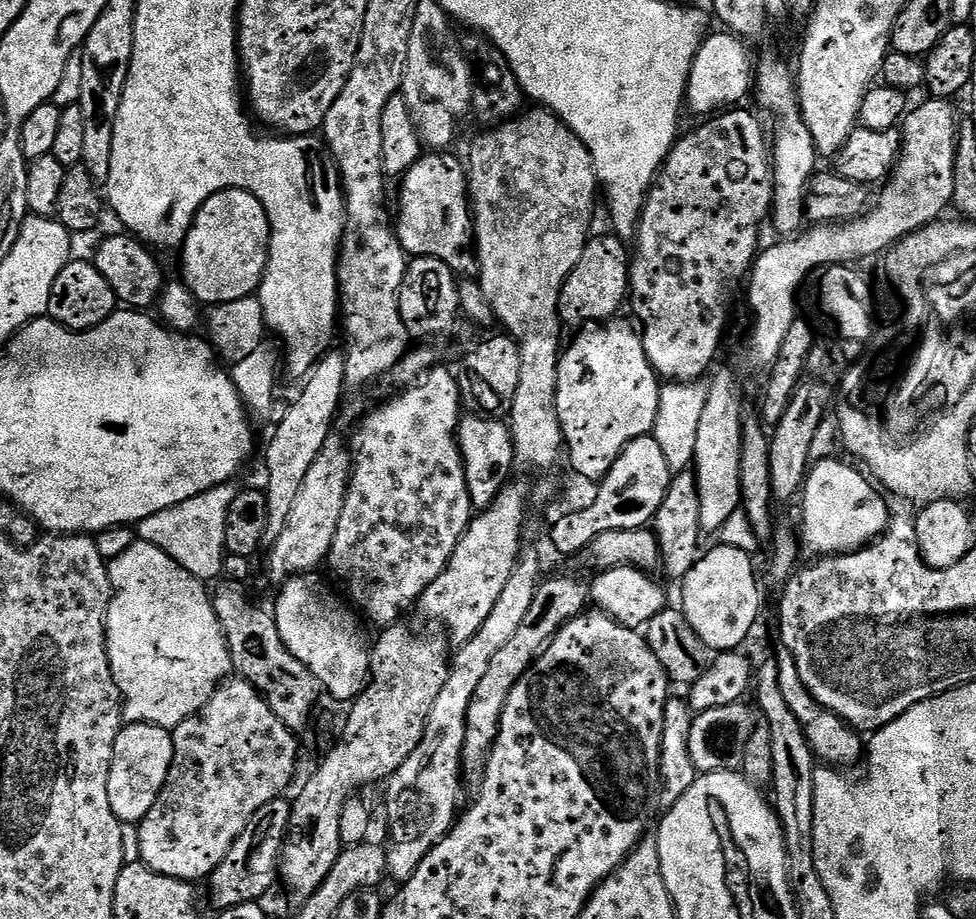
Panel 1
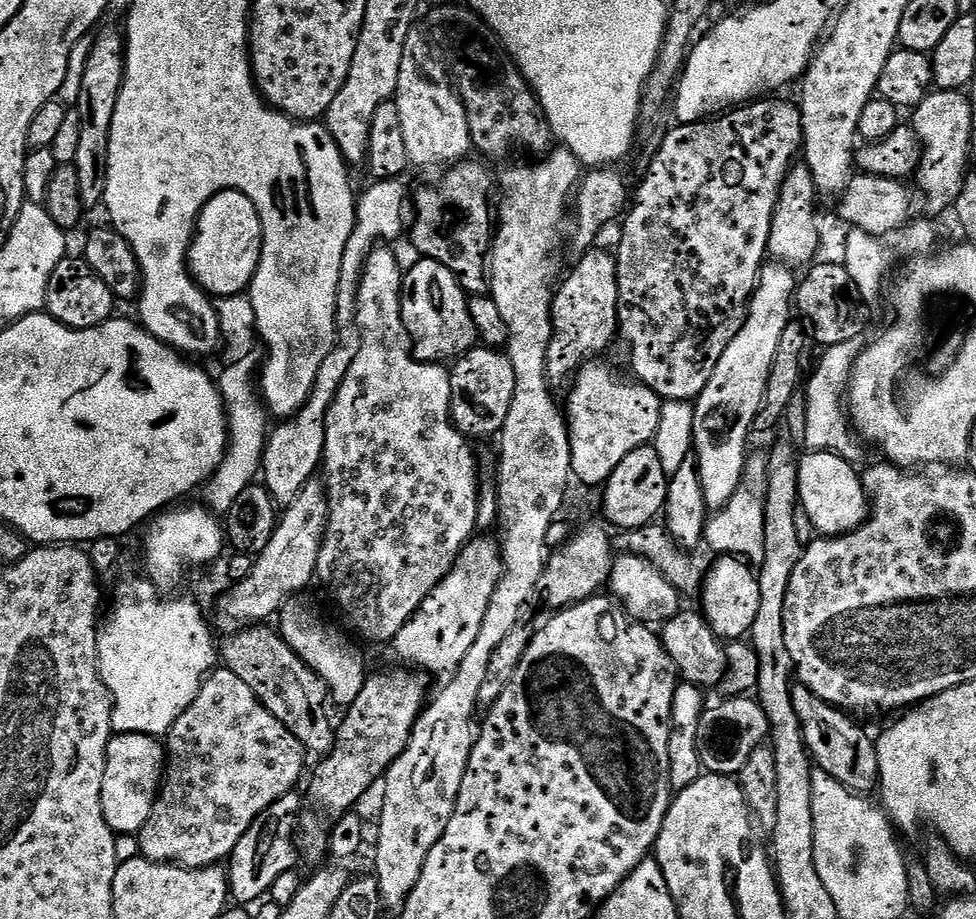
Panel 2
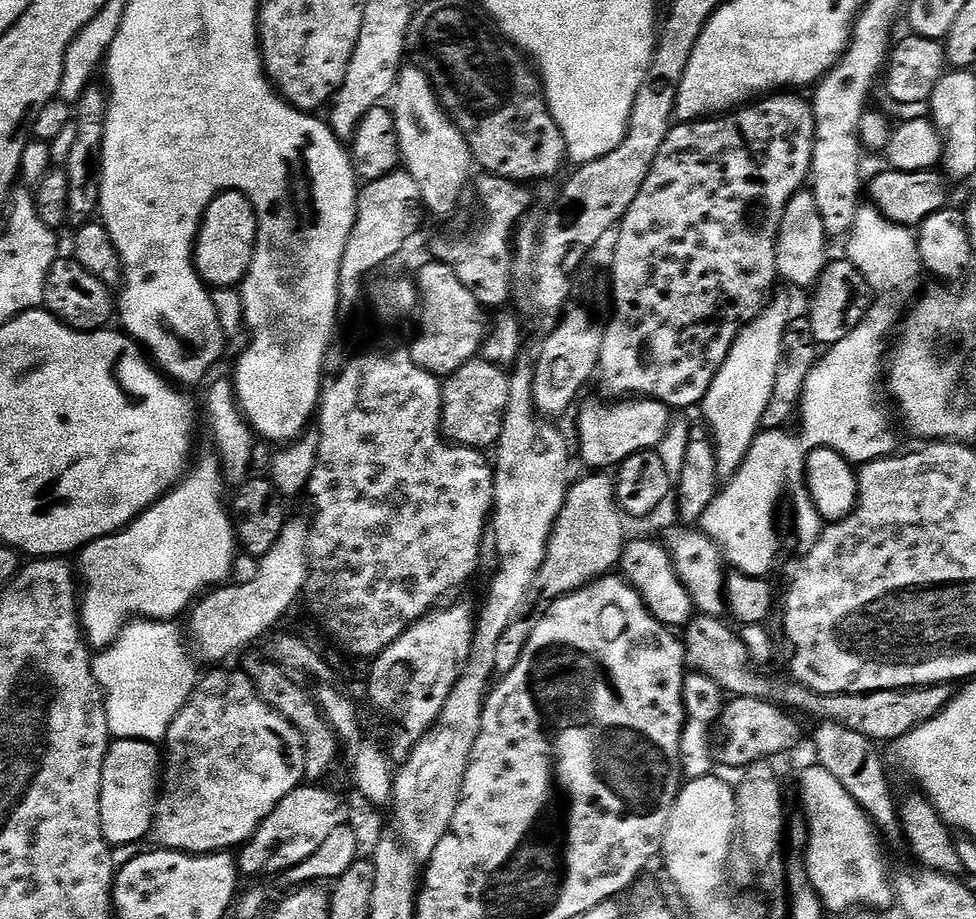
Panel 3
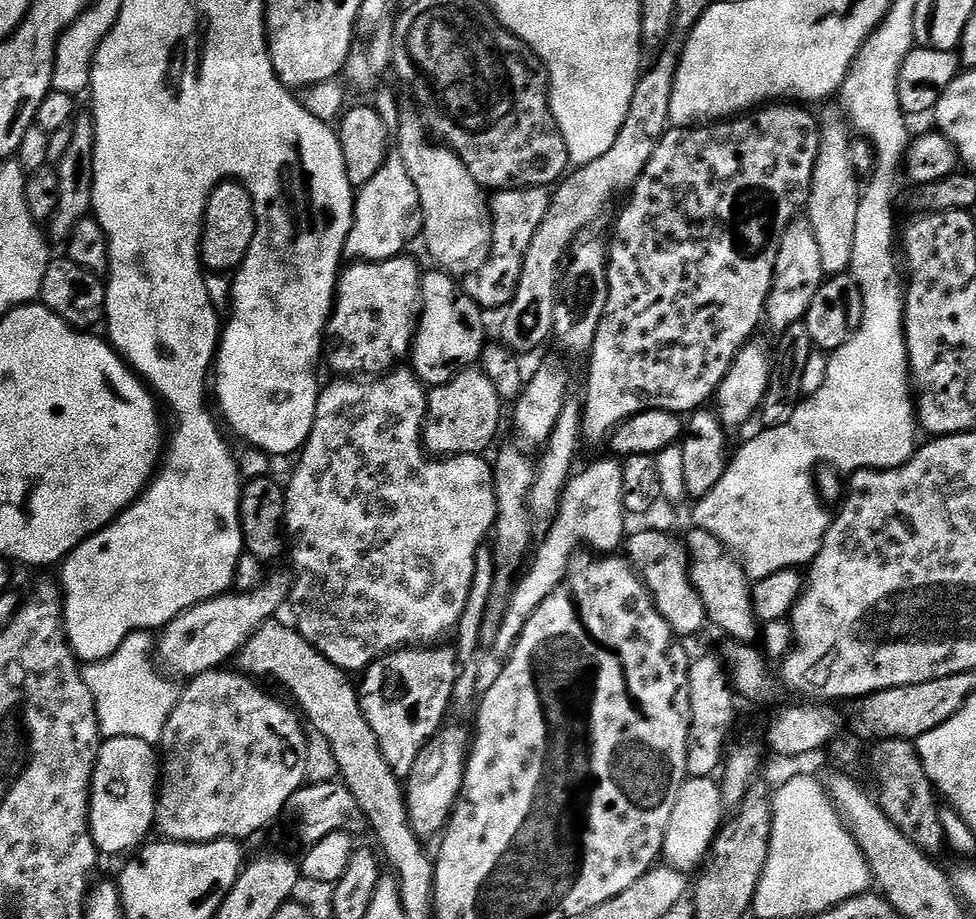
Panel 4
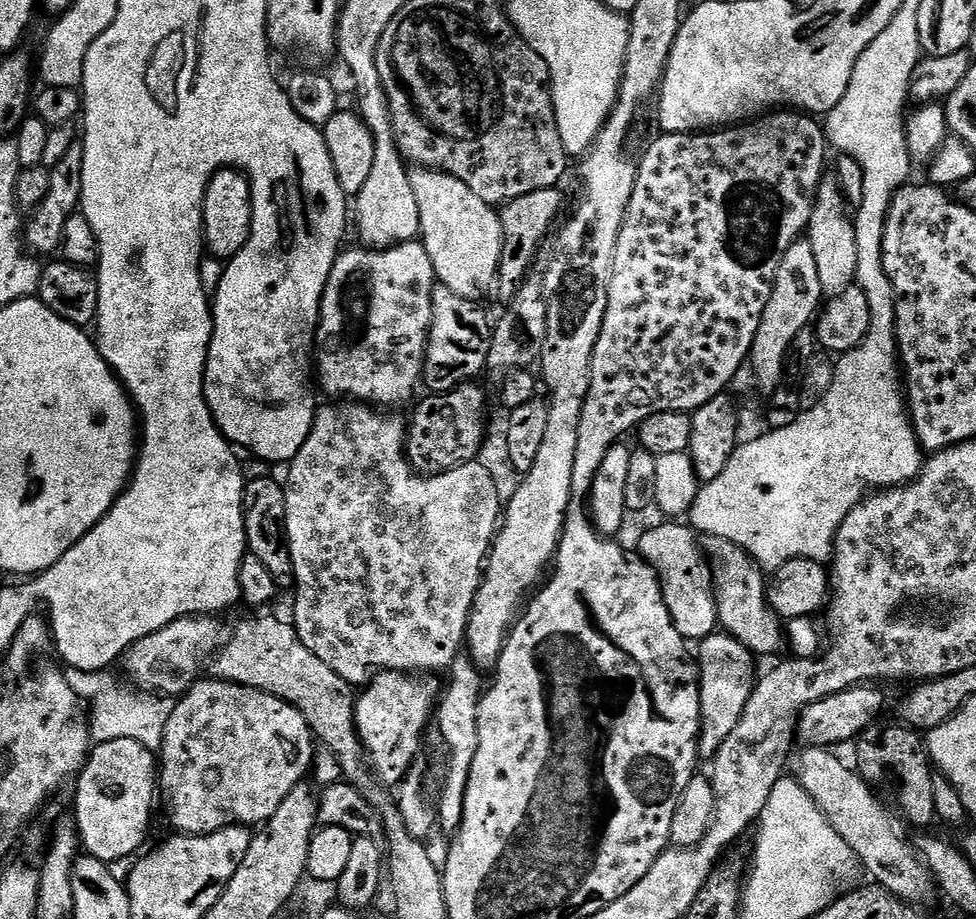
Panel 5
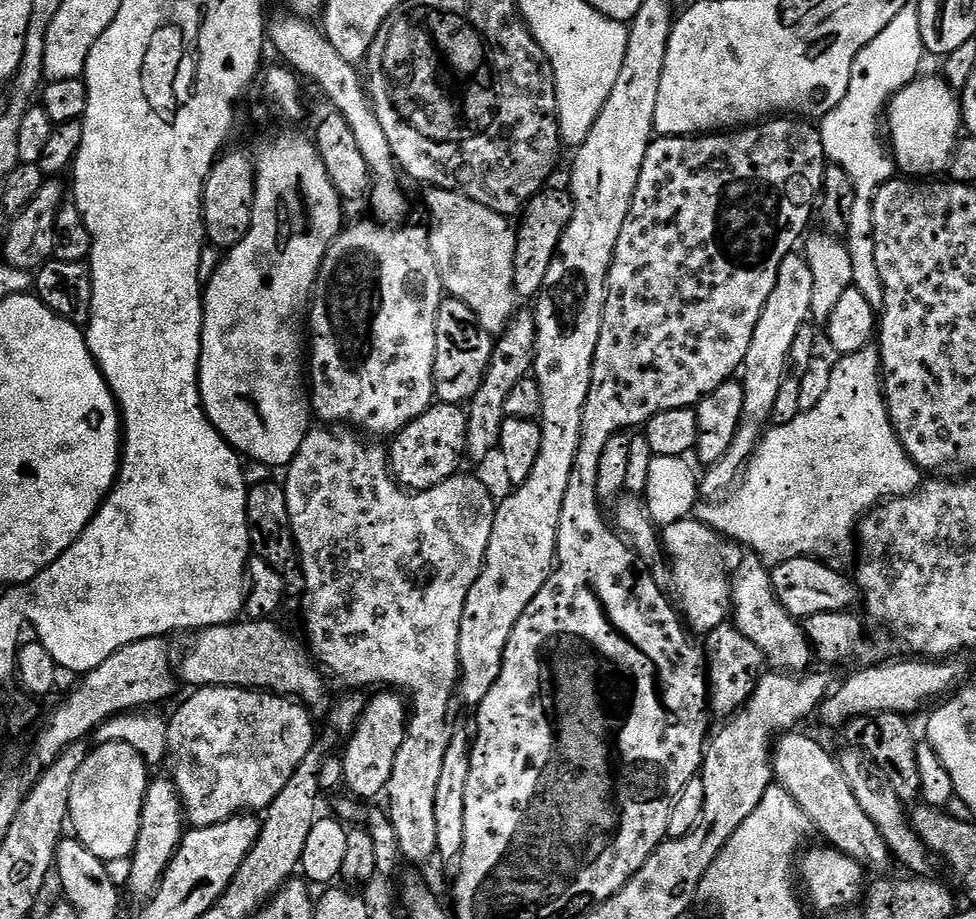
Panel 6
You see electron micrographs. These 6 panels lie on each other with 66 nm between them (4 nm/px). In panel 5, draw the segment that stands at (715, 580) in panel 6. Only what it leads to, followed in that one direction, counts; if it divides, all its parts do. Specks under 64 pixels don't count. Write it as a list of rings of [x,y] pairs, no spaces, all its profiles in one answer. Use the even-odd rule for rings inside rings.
[[[664,522],[657,528],[648,528],[640,536],[640,548],[638,554],[643,560],[648,561],[660,579],[660,587],[664,589],[664,601],[672,615],[674,626],[678,634],[682,634],[689,642],[699,642],[717,631],[716,598],[712,591],[712,569],[706,566],[705,557],[698,543],[698,536],[687,523]]]

